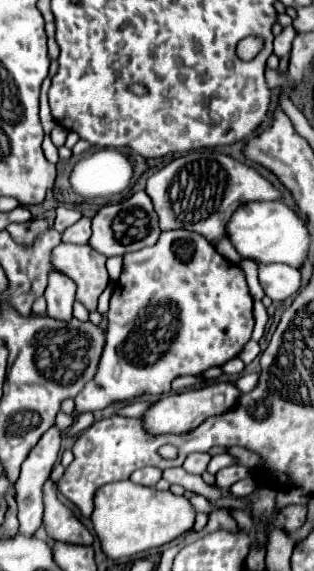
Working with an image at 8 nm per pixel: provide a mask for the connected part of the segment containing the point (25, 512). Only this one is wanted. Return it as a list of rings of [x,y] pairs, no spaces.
[[[51,426],[35,444],[35,448],[29,452],[27,460],[21,466],[21,476],[17,480],[17,512],[19,512],[19,534],[31,538],[37,528],[41,526],[43,516],[43,502],[41,502],[41,486],[49,478],[49,472],[59,456],[59,444],[61,444],[61,430]]]

